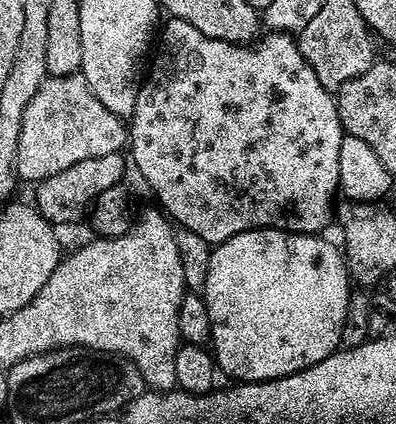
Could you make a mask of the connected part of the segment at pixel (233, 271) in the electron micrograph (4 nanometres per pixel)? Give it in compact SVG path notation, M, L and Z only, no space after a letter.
M245 231L236 233L228 241L217 244L211 250L210 264L208 265L208 281L204 298L208 305L208 317L212 317L212 333L210 343L212 344L212 354L215 363L218 364L219 372L223 376L231 375L231 380L238 383L263 383L269 379L279 379L288 377L292 373L300 373L328 357L334 351L339 350L342 342L342 330L344 329L344 317L348 313L348 301L352 294L352 280L350 272L346 266L346 261L341 250L338 251L318 235L297 235L291 231Z

